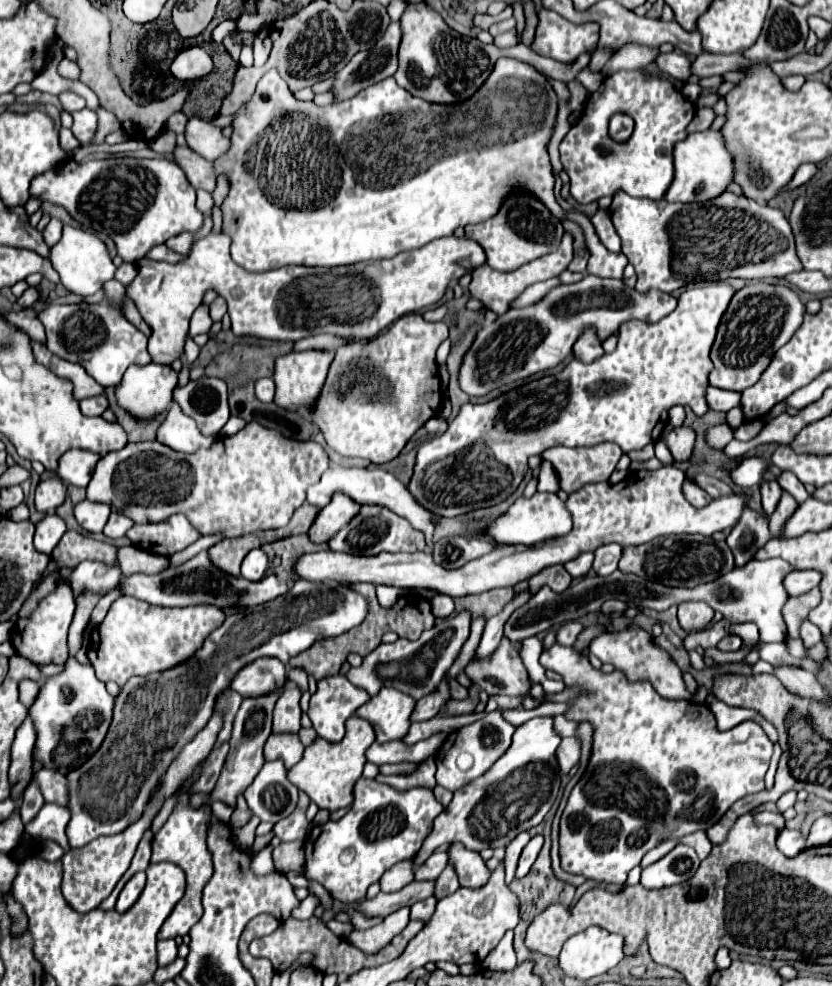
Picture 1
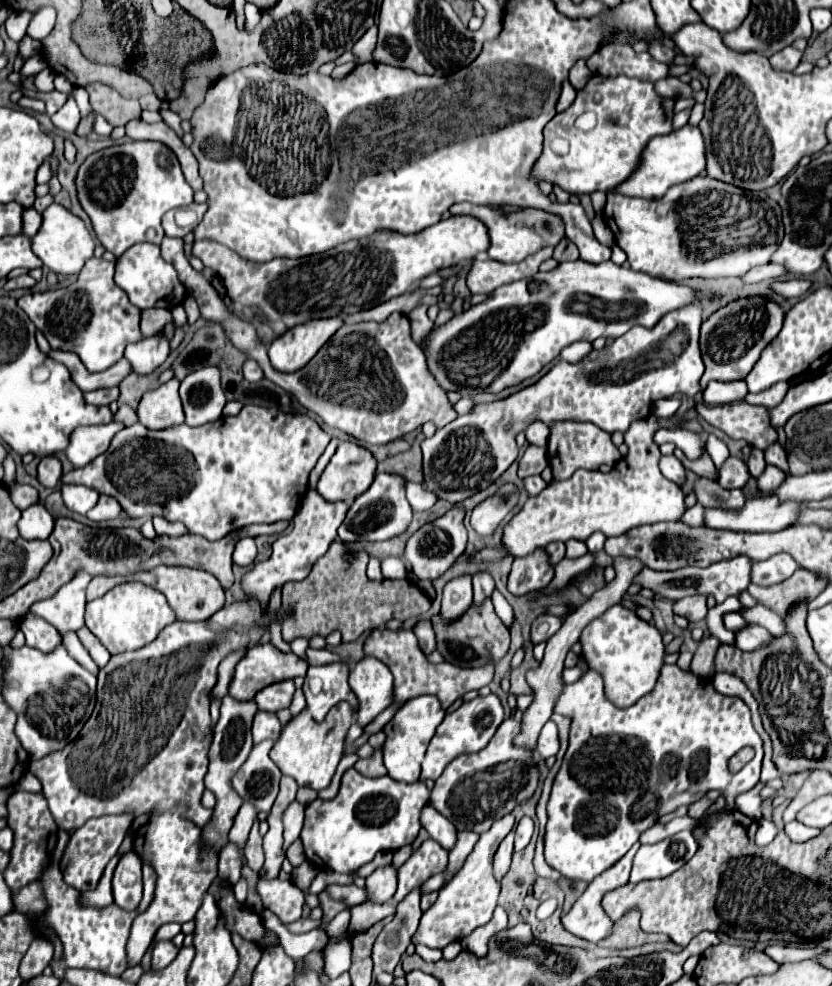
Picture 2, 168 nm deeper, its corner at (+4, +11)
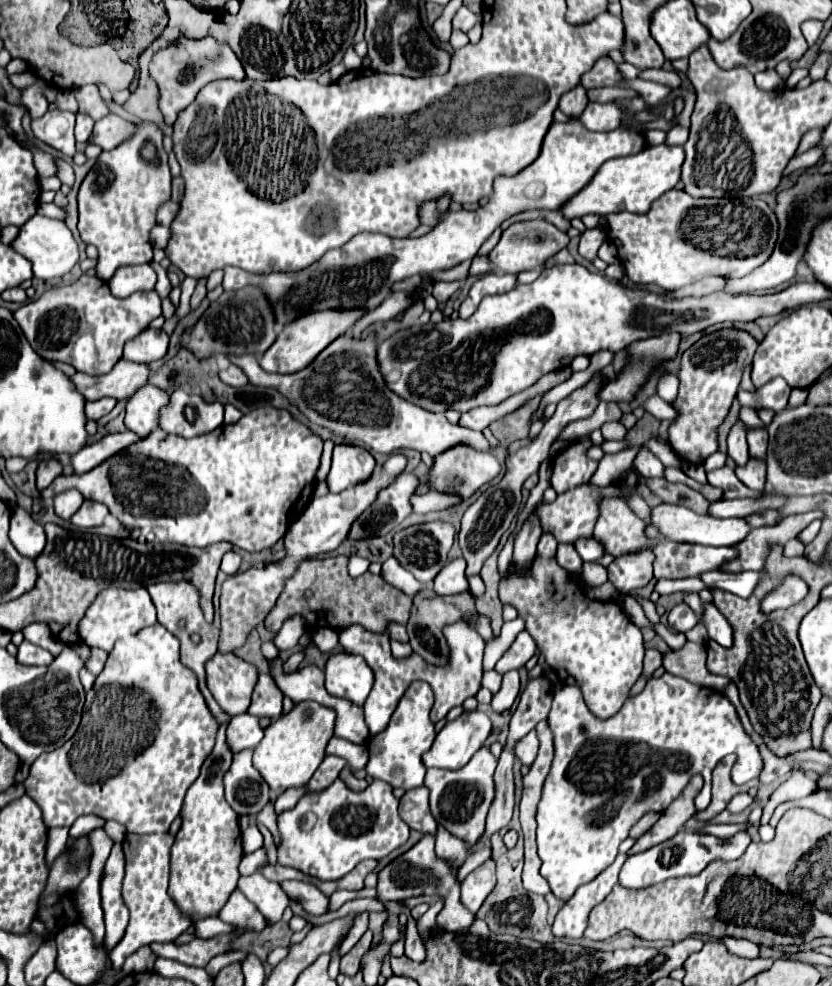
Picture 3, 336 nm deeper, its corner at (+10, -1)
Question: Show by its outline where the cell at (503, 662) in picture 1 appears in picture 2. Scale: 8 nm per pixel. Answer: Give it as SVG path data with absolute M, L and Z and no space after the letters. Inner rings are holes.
M484 600L480 606L472 604L466 610L466 616L460 616L458 620L454 620L454 624L442 624L440 614L432 616L430 622L432 622L432 628L436 632L436 650L444 656L446 662L462 666L462 668L482 666L486 662L486 644L492 644L492 658L494 660L502 658L510 646L508 628L502 624L502 620L498 620L490 600Z

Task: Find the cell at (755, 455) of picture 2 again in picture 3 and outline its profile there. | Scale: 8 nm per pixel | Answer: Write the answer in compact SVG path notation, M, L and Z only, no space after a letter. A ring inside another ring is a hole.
M736 422L732 426L732 430L730 430L730 436L728 436L728 456L736 462L736 466L746 466L746 462L750 460L746 432L744 432L744 424L742 422Z

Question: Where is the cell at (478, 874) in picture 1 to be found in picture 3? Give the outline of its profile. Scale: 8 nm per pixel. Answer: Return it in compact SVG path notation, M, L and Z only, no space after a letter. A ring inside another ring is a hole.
M424 786L408 790L402 796L402 800L400 800L400 816L412 830L436 836L438 824L436 824L434 816L430 814L428 790Z

